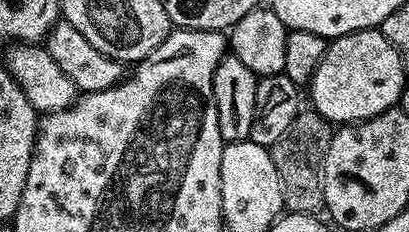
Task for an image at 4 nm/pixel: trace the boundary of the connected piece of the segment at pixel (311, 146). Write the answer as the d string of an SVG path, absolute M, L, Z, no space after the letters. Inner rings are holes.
M305 107L295 115L295 123L291 123L271 146L275 171L279 171L279 179L285 188L283 199L288 212L317 215L325 209L323 166L334 132L334 126L320 117L316 109Z

